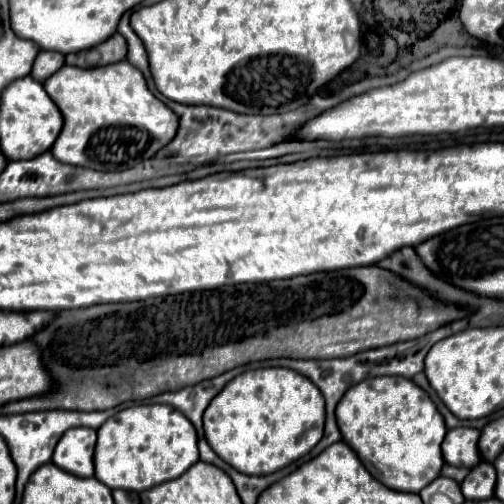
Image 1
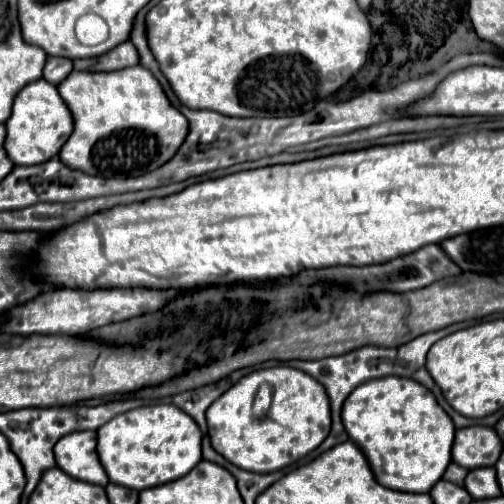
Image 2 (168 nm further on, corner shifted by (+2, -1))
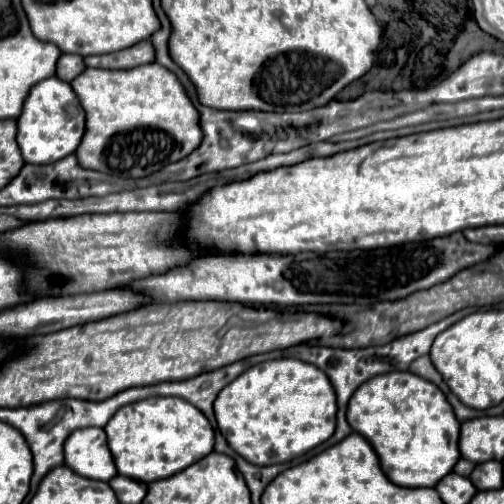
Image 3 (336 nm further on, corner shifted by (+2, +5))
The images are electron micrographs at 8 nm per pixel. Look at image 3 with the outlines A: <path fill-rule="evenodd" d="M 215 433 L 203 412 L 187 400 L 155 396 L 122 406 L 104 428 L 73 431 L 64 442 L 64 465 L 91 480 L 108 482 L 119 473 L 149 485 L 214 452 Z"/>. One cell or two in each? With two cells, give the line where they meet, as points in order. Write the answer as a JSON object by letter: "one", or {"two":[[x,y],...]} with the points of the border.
{"A":{"two":[[104,428],[108,449],[117,472]]}}

